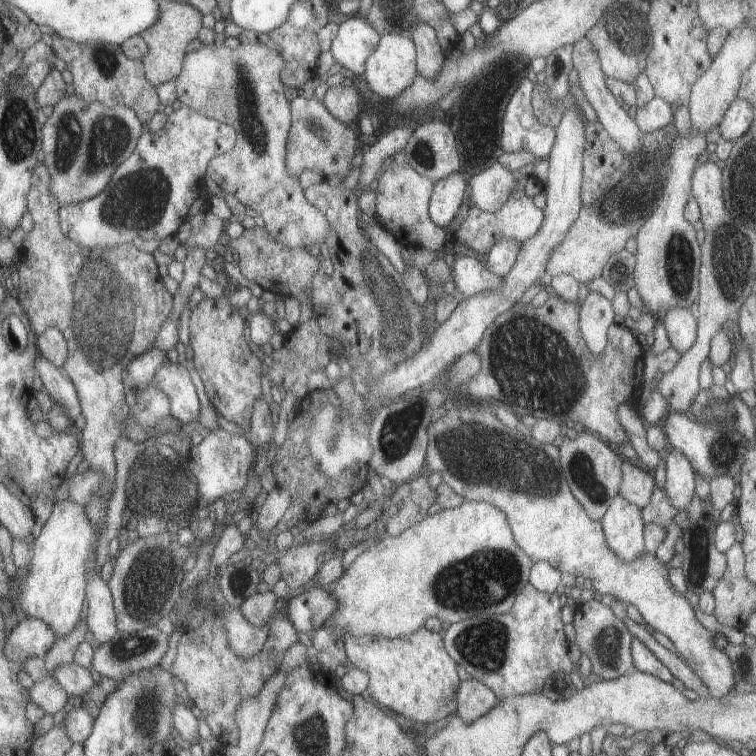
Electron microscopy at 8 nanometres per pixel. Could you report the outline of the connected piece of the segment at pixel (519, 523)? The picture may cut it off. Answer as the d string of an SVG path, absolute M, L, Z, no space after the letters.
M455 406L453 410L447 410L445 414L441 414L429 426L429 446L427 446L425 470L441 474L443 482L449 484L465 500L491 502L493 506L497 506L497 510L503 510L507 514L507 520L509 520L509 526L511 526L517 546L533 560L533 564L549 562L553 568L557 568L563 574L575 574L575 576L583 576L585 580L587 578L593 580L591 588L597 592L597 596L611 594L623 604L633 604L639 610L645 624L651 626L655 632L665 634L673 642L677 652L681 654L681 658L703 678L705 686L711 692L711 698L727 696L733 688L737 688L737 690L745 688L745 686L735 684L735 678L731 672L731 662L725 656L725 652L715 650L715 646L713 646L715 634L705 630L697 622L691 604L683 598L683 594L679 594L669 584L669 580L667 580L669 570L665 568L665 564L661 564L655 558L655 554L651 554L647 550L643 554L639 554L633 562L621 562L621 558L617 558L617 554L609 548L601 522L589 518L585 508L573 496L573 492L565 480L565 472L561 468L561 452L555 444L543 444L543 442L535 440L533 436L523 436L515 428L507 428L505 424L501 424L497 420L495 410L483 408L483 406L479 406L479 408Z

